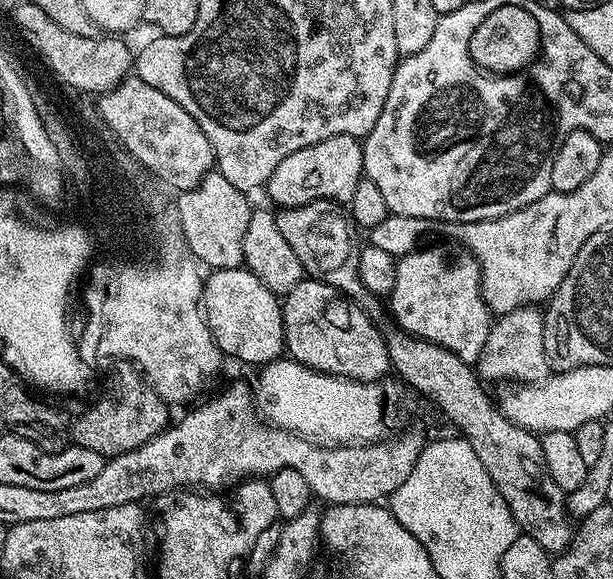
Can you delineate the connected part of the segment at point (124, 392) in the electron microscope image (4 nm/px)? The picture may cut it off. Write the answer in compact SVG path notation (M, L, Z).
M119 362L116 365L103 397L69 424L74 447L97 450L97 454L104 458L120 456L149 442L169 424L168 405L160 400L146 379L130 363Z

